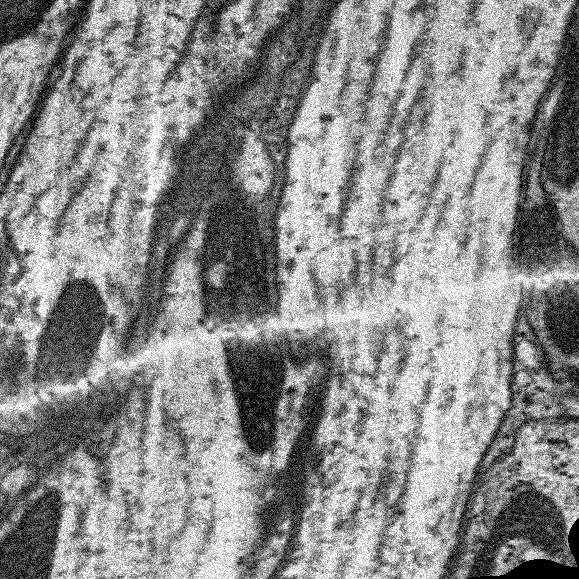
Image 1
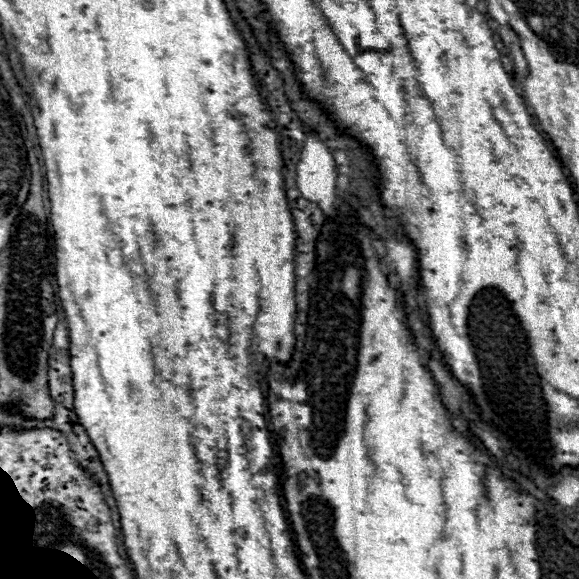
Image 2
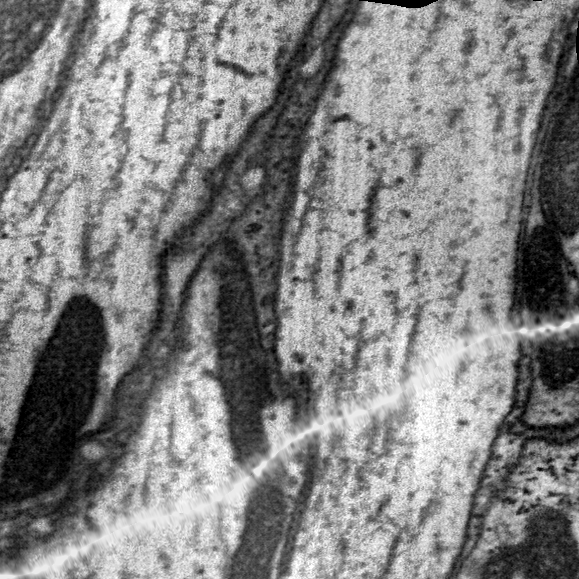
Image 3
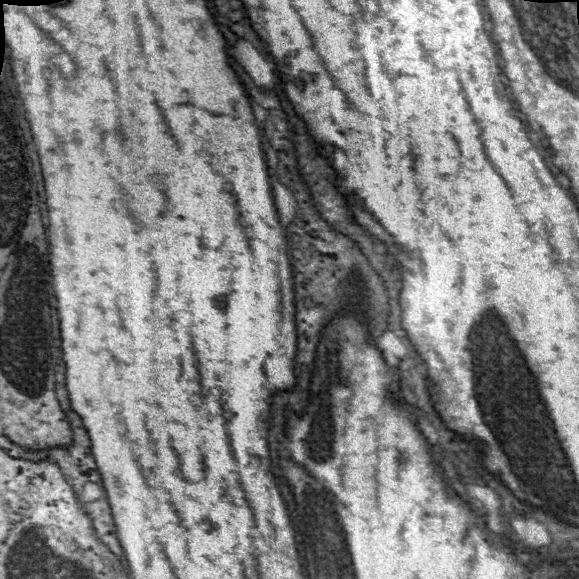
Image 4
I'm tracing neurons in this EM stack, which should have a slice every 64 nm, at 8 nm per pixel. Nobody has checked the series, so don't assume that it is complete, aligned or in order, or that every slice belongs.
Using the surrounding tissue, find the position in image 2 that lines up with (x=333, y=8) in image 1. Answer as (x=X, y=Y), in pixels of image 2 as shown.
(x=237, y=6)

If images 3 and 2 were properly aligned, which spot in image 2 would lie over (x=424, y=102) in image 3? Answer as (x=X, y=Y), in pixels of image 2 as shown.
(x=146, y=99)

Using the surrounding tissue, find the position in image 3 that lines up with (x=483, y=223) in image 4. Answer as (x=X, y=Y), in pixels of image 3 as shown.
(x=87, y=226)

